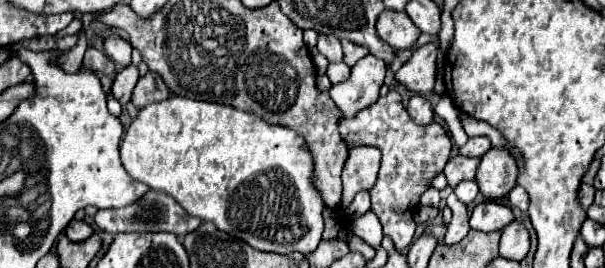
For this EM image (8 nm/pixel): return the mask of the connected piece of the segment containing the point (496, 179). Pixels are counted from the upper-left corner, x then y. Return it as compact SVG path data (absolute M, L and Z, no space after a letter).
M489 149L481 159L475 181L483 197L501 199L517 185L517 163L505 149Z

